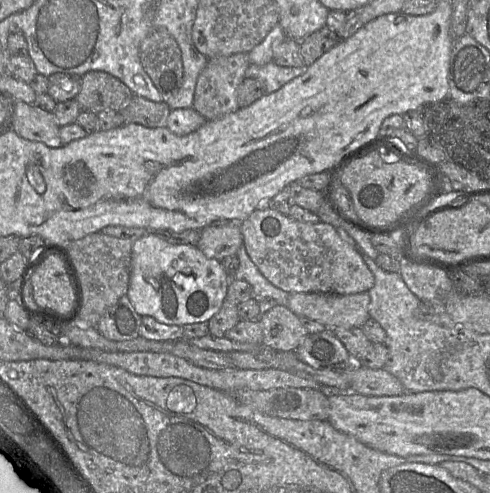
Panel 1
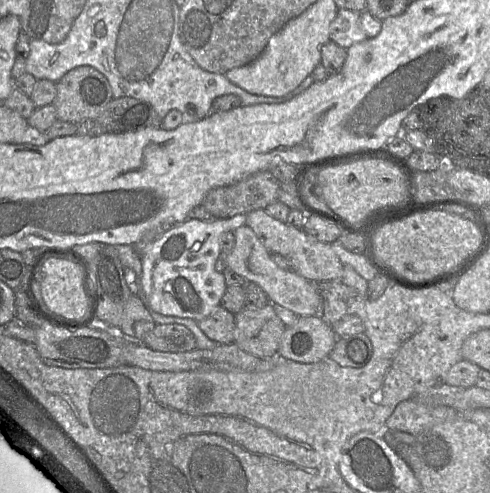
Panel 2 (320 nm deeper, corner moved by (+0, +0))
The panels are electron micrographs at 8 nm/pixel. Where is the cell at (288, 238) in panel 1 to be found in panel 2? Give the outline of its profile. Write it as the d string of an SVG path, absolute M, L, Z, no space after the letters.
M256 209L247 214L248 225L271 253L277 253L291 261L291 270L313 283L342 280L343 264L331 244L318 241L303 228L297 228L270 216L265 209Z

